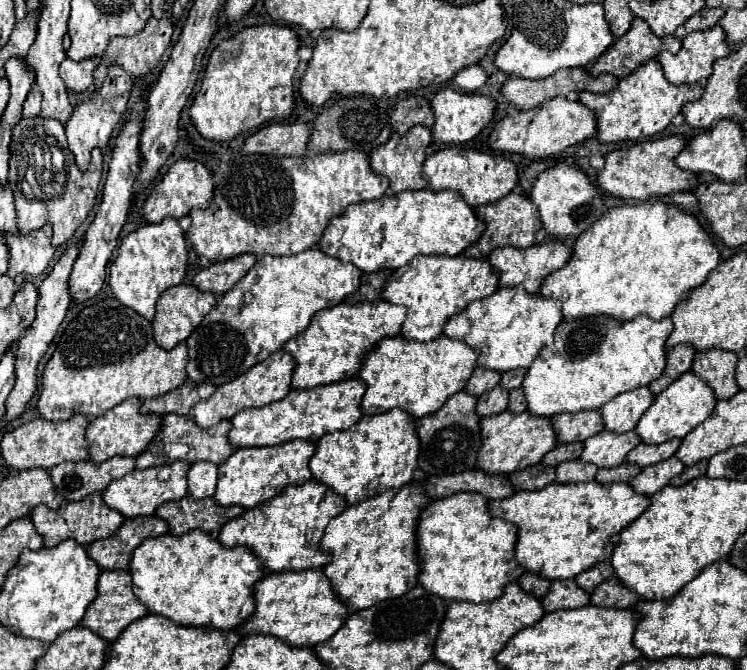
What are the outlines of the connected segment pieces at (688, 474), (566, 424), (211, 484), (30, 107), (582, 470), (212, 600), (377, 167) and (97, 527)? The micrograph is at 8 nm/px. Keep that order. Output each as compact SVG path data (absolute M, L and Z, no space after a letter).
M700 460L698 464L684 468L684 472L682 472L678 478L674 478L674 480L672 480L672 484L674 484L674 486L682 486L682 484L686 484L686 482L694 480L694 478L704 476L704 474L706 474L706 466L708 466L708 460Z
M594 410L574 412L574 414L558 414L550 418L552 428L556 432L558 442L584 442L586 438L604 430L602 416Z
M194 462L188 470L188 494L194 498L212 496L216 490L218 466L210 462Z
M34 82L30 94L26 96L26 102L24 102L24 116L38 116L40 114L40 100L42 100L42 94L38 90L38 84Z
M570 460L570 462L562 462L556 468L556 482L560 484L568 484L568 482L590 482L594 480L598 468L594 464L586 464L580 460Z
M202 530L186 532L180 536L158 536L144 540L130 558L132 574L132 592L152 614L160 614L182 626L204 626L204 628L222 628L234 630L254 612L252 588L264 576L264 566L260 560L244 546L226 548L212 534Z
M414 126L406 134L392 134L390 142L374 148L370 152L370 164L372 170L380 176L386 176L390 180L390 192L398 194L404 190L422 190L426 188L426 180L420 176L420 168L426 158L426 146L430 144L430 128L426 126Z
M96 492L94 496L90 494L90 496L86 496L86 498L80 500L80 502L68 502L66 506L62 506L62 508L58 508L58 510L50 510L50 508L46 508L46 506L36 506L36 508L32 510L32 514L30 514L30 520L32 520L34 528L36 528L36 532L42 534L44 546L46 546L46 548L48 548L48 546L52 548L52 546L56 546L58 542L68 540L68 538L76 540L76 542L82 544L82 546L86 546L86 544L90 544L90 542L94 542L94 540L106 538L106 536L114 534L114 532L122 526L124 516L122 516L120 512L108 508L108 506L104 504L104 500L102 500L102 494Z

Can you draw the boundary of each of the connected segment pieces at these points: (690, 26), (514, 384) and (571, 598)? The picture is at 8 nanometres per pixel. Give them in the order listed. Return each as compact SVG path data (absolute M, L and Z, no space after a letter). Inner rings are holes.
M702 8L698 14L694 14L692 18L686 20L684 28L686 32L694 32L694 30L706 30L706 28L712 28L718 24L720 16L724 14L722 8Z
M512 370L512 372L504 372L502 374L502 378L500 378L500 386L504 388L504 390L514 390L514 388L520 388L520 384L522 384L522 378L524 378L524 372L526 370Z
M572 578L568 580L554 580L546 598L542 598L544 612L568 610L568 608L582 608L588 604L590 594L584 592Z

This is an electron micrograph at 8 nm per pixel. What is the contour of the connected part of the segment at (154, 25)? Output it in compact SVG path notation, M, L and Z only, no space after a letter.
M164 14L162 18L150 16L148 22L146 22L146 26L138 34L134 34L130 38L110 38L110 48L106 48L106 54L102 56L100 64L94 70L94 78L96 78L94 86L98 88L102 84L102 80L106 78L106 70L108 70L110 64L122 66L134 78L148 74L160 62L164 50L170 46L170 40L172 40L172 20L170 20L168 14Z

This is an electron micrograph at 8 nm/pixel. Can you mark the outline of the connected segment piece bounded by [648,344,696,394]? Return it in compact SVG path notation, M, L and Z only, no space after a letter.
M680 344L680 346L674 346L672 350L668 350L668 356L666 356L666 368L662 372L660 378L656 378L654 382L648 384L650 392L652 394L660 394L664 388L670 386L670 382L674 382L680 374L688 372L690 370L690 364L692 364L692 358L694 358L694 348L688 346L688 344Z

